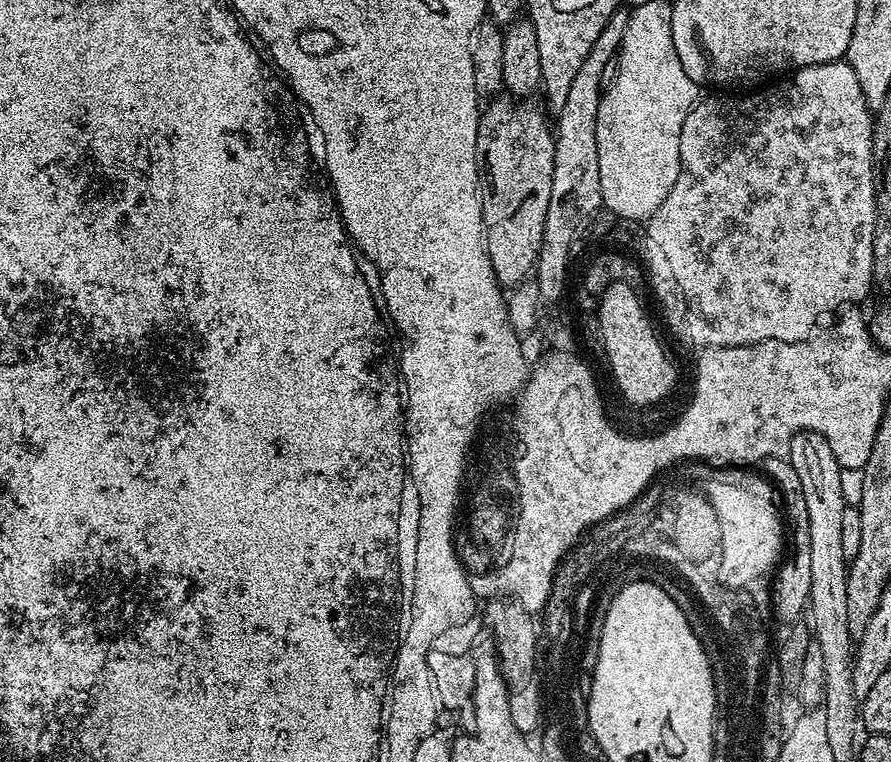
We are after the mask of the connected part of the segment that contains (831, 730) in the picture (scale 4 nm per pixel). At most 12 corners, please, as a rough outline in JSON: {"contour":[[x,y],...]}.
{"contour":[[817,432],[788,447],[810,514],[810,617],[826,738],[852,740],[840,463]]}

